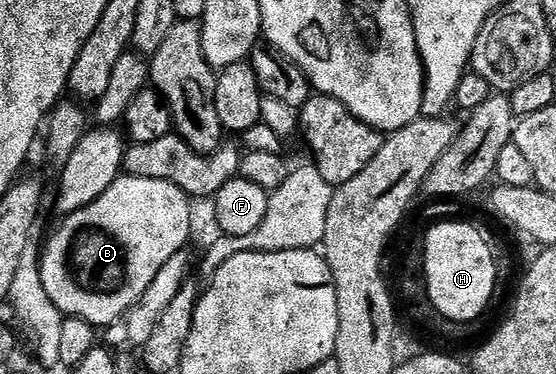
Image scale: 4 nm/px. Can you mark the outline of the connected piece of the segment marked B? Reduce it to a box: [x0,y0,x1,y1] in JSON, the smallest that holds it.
[40,176,192,328]

